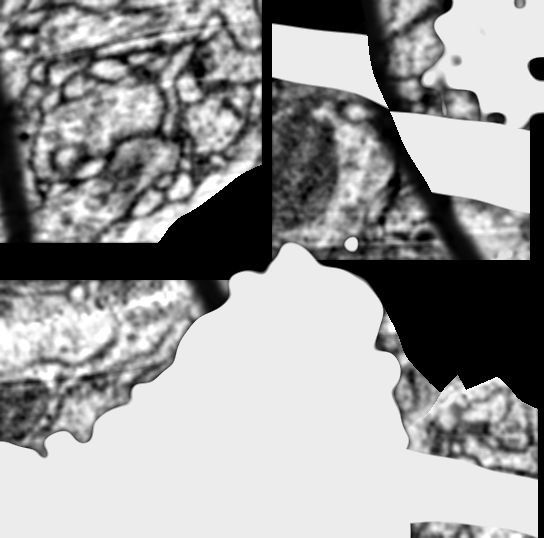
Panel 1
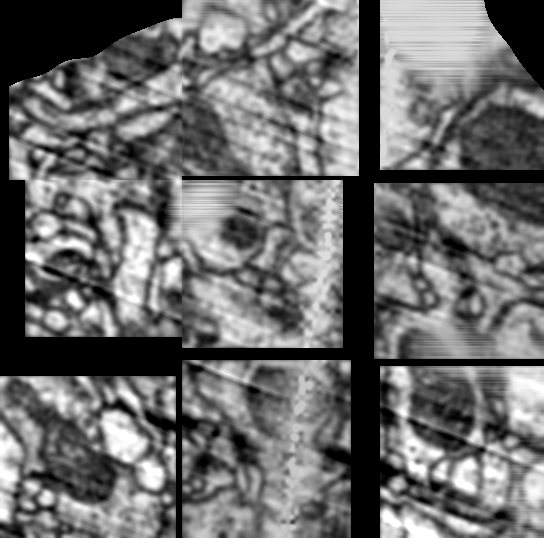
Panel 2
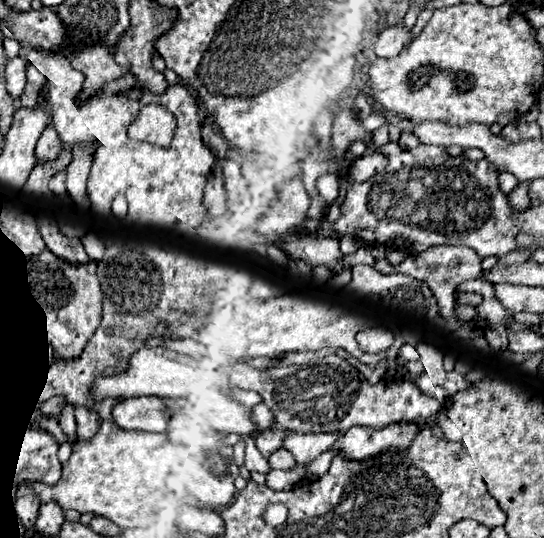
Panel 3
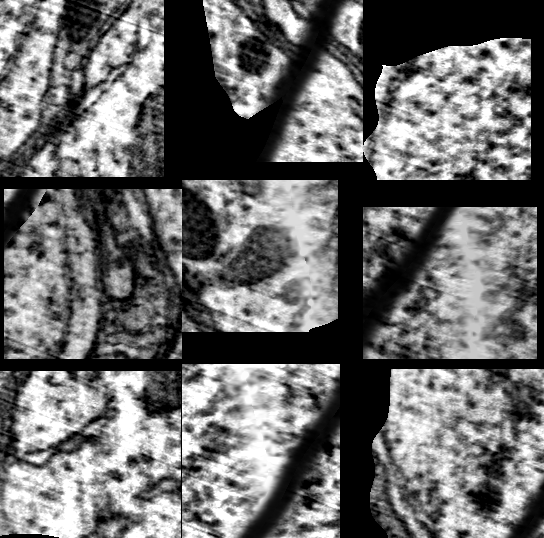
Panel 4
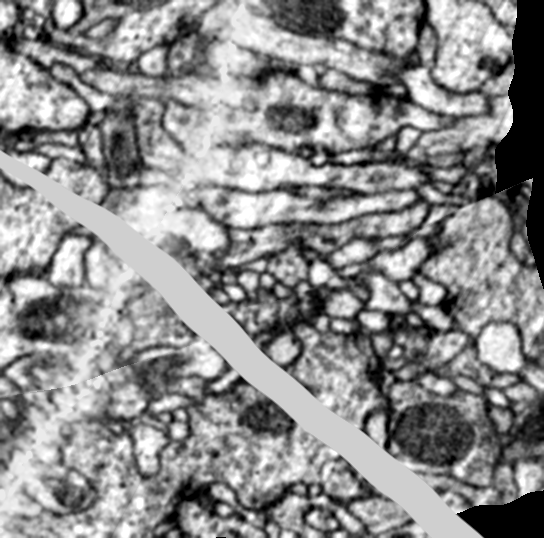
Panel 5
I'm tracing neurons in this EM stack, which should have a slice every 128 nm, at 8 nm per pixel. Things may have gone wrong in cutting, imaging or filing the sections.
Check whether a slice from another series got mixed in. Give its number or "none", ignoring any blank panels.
4

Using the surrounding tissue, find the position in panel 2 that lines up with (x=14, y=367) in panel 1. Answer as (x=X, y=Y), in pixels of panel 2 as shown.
(x=332, y=106)

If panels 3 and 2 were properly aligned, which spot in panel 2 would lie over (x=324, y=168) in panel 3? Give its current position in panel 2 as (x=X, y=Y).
(x=418, y=273)

